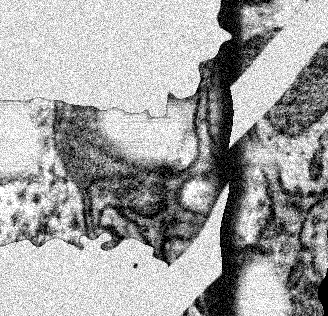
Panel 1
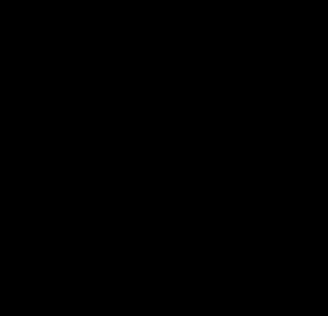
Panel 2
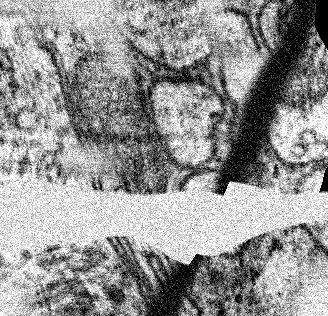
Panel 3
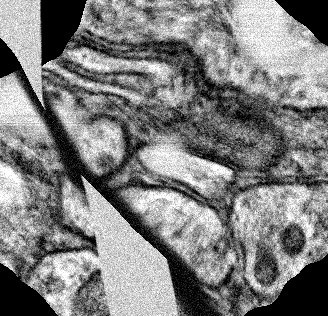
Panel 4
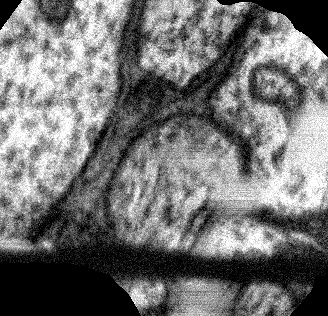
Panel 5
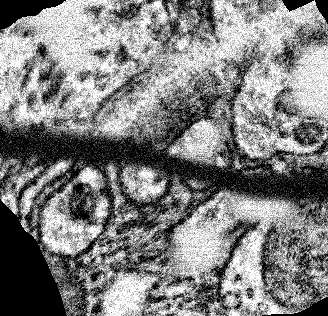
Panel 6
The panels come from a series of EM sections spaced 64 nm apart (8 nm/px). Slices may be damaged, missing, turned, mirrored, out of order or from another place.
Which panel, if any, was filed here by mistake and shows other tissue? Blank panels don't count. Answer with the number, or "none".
5

